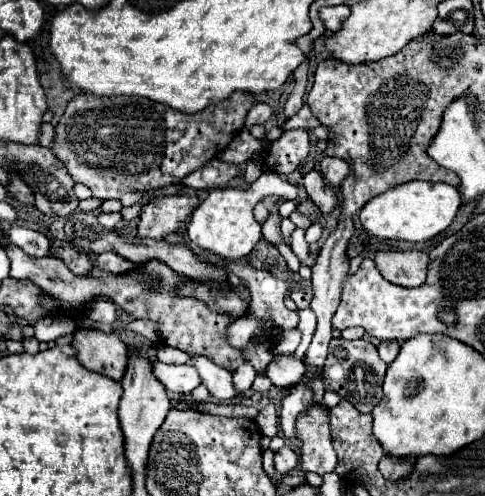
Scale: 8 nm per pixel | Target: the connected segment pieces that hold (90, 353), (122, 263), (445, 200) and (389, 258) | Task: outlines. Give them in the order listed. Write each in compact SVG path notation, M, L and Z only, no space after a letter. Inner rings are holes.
M75 330L73 348L77 360L93 372L121 380L127 366L127 346L115 332L105 334L99 330Z
M103 252L103 254L99 254L97 260L95 260L95 268L97 268L97 270L101 270L101 272L113 272L113 274L123 274L123 272L131 270L133 266L135 266L133 262L121 258L121 256L115 254L115 252Z
M413 180L395 186L393 190L387 190L385 194L369 200L359 214L359 220L363 230L375 238L423 242L437 236L453 222L459 204L461 204L461 196L455 186Z
M381 250L375 254L373 260L379 272L383 274L383 278L389 280L391 284L405 286L405 288L415 288L415 286L425 284L427 262L429 262L429 256L425 252Z

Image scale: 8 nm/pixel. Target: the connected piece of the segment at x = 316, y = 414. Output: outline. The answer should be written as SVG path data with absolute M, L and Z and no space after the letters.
M319 404L307 406L307 410L301 412L301 416L297 416L295 434L301 444L301 470L317 472L317 474L335 470L337 454L333 450L333 438L329 438L329 408L319 406Z

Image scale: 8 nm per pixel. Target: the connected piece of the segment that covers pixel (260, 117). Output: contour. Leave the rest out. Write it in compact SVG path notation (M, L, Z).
M257 102L257 104L249 110L249 114L247 114L245 128L251 128L251 126L255 126L255 124L265 124L265 122L269 120L269 116L271 116L271 114L273 114L271 106Z

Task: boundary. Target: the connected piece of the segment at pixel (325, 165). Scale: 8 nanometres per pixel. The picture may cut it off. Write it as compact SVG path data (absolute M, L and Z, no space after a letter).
M323 158L321 160L321 174L325 178L327 184L331 186L341 186L341 182L347 178L349 174L349 164L341 158Z

